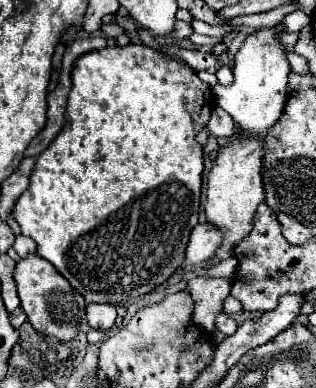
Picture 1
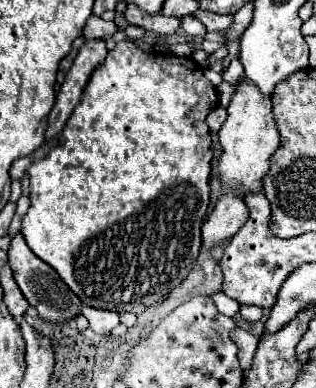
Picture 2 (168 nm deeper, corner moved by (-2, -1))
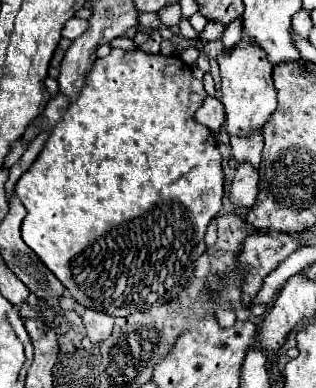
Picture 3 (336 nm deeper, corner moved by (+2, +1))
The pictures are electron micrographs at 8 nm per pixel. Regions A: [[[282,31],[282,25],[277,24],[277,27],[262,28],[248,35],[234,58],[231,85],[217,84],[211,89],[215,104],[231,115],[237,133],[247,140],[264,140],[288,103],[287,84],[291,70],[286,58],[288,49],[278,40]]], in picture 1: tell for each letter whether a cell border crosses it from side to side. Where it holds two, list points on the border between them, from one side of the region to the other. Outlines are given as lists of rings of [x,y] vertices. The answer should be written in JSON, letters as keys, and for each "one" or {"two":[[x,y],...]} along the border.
{"A":"one"}

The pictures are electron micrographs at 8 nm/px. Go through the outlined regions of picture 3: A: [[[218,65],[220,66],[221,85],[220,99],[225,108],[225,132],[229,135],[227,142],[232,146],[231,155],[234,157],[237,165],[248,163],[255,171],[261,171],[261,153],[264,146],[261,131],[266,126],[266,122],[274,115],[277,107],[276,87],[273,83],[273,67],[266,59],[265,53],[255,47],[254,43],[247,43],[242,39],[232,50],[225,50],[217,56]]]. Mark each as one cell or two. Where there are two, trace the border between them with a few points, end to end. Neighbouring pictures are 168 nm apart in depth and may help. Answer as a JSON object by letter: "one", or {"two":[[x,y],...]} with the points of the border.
{"A":{"two":[[260,133],[254,133],[248,138],[238,138],[235,135],[229,137]]}}

